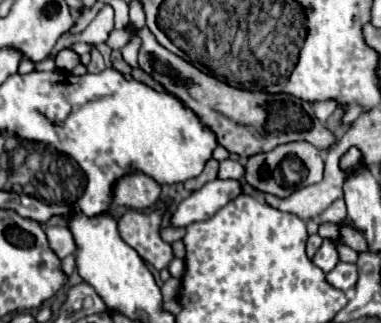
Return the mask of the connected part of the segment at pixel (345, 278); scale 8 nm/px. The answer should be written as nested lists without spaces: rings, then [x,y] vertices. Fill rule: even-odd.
[[[339,262],[329,274],[327,274],[329,284],[333,284],[339,290],[349,290],[357,284],[357,266],[349,262]]]

